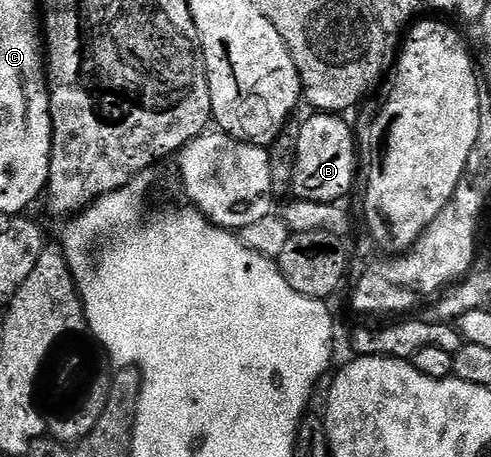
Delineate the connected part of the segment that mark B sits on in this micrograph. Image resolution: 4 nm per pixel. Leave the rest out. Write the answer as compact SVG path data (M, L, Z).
M311 113L299 127L297 163L291 195L318 203L339 203L355 183L355 135L346 118L335 113Z

